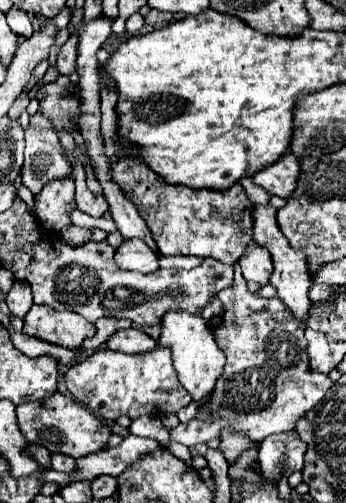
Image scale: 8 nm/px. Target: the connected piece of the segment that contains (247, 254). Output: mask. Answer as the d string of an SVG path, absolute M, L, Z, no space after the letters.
M261 246L247 248L241 254L237 264L241 266L241 272L243 272L245 280L253 280L253 282L259 282L263 286L269 282L271 272L273 272L271 254L269 254L267 248L261 248Z

